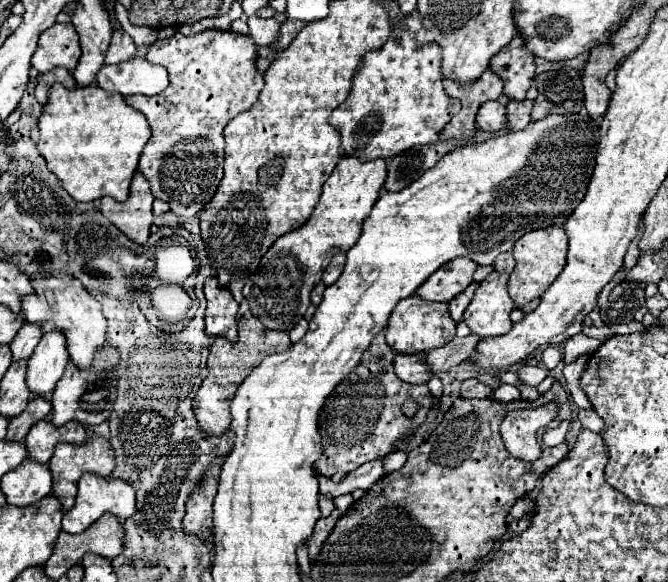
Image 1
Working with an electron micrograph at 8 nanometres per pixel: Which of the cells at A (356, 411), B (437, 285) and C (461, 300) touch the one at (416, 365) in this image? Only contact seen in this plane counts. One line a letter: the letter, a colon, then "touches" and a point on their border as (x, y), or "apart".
A: touches (401, 378)
B: apart
C: apart

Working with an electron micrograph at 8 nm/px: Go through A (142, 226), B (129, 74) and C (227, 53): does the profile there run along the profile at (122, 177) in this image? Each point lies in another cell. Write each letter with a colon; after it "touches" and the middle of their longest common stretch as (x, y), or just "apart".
A: touches (114, 198)
B: touches (109, 91)
C: touches (148, 125)

